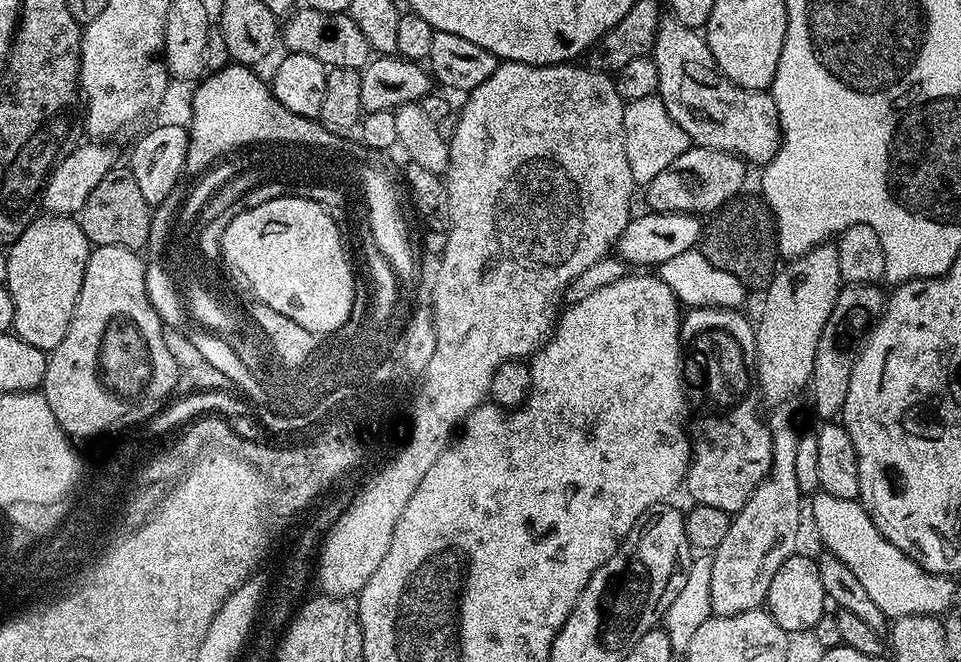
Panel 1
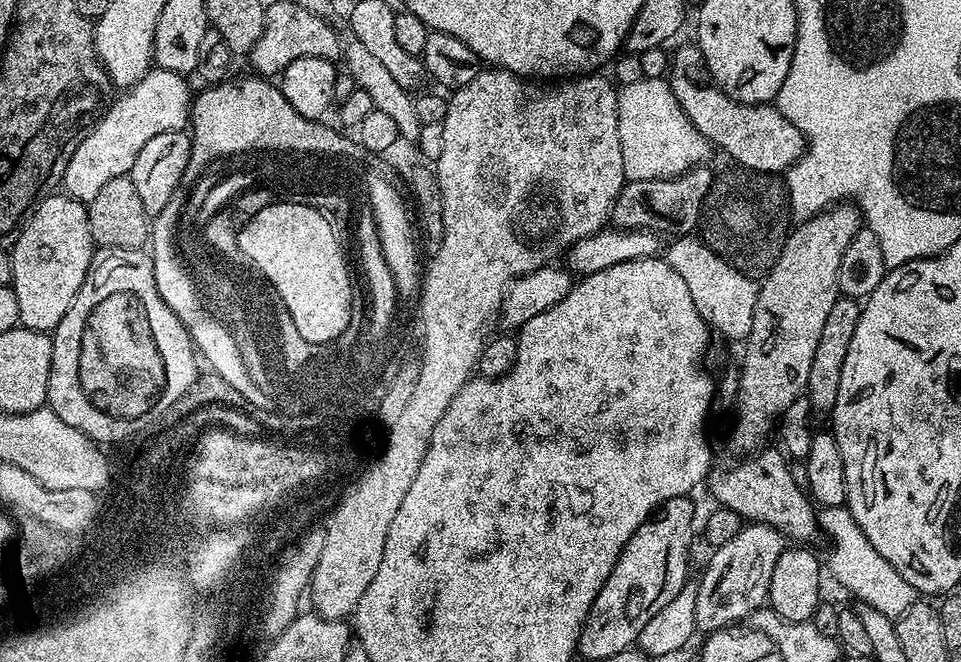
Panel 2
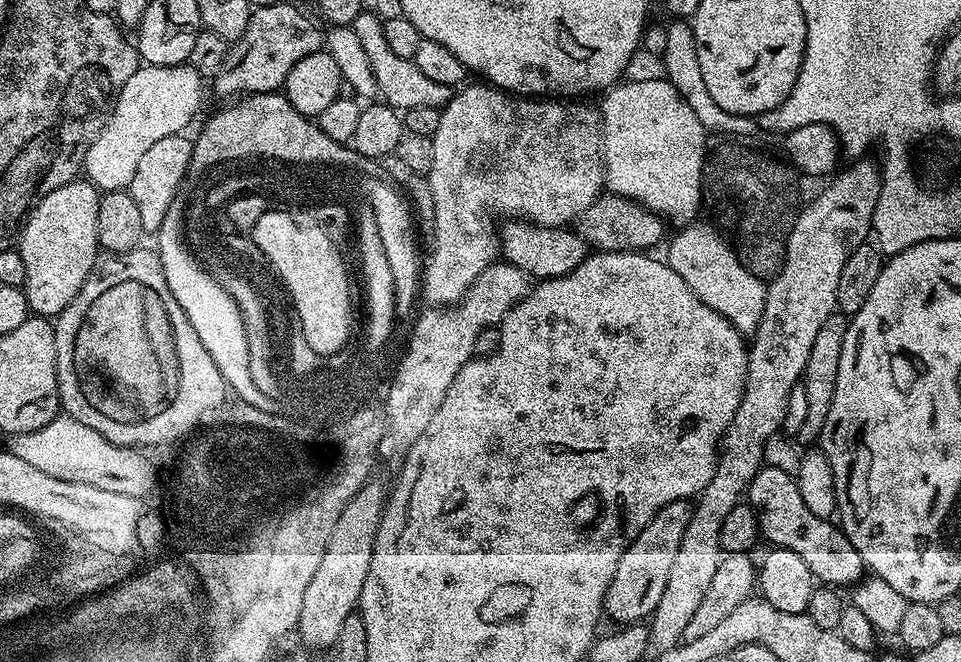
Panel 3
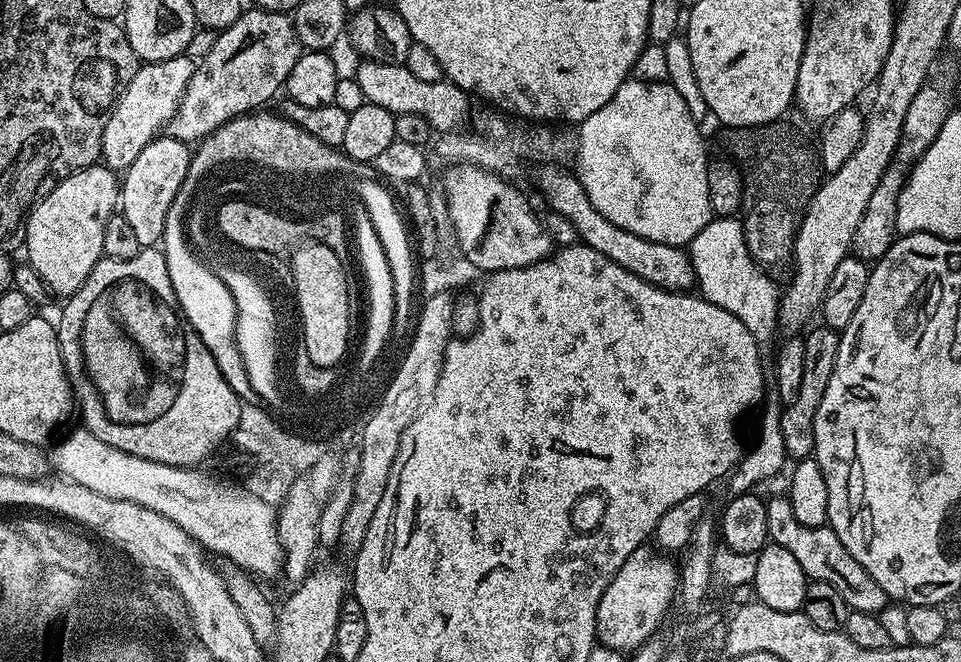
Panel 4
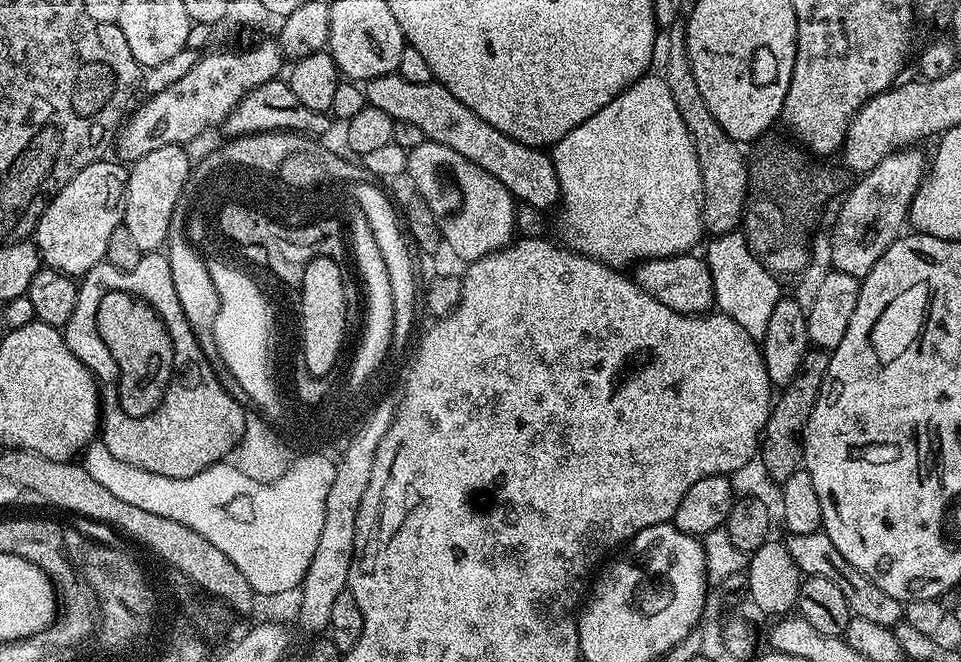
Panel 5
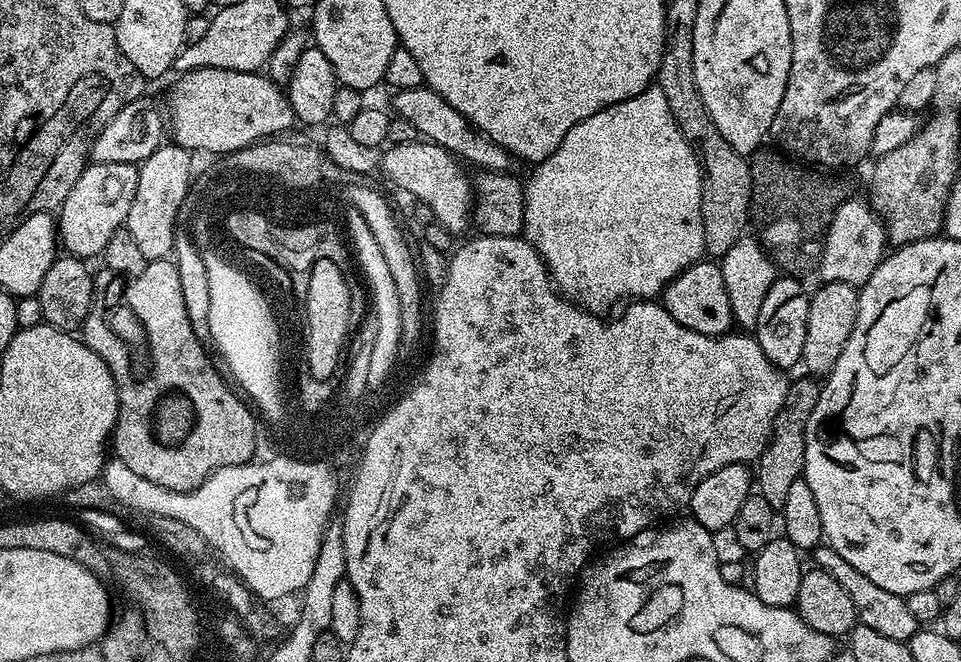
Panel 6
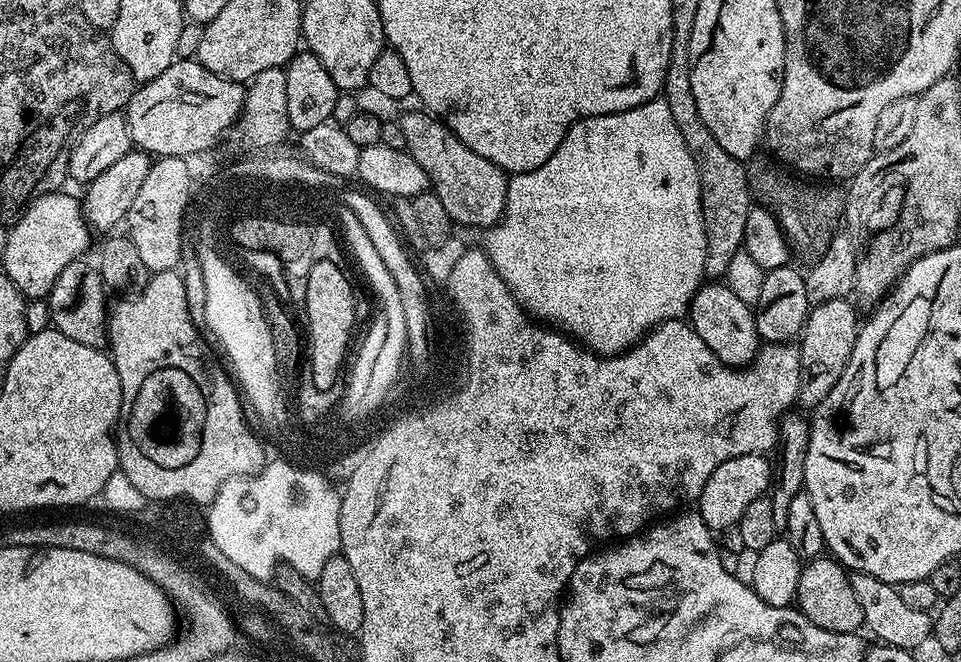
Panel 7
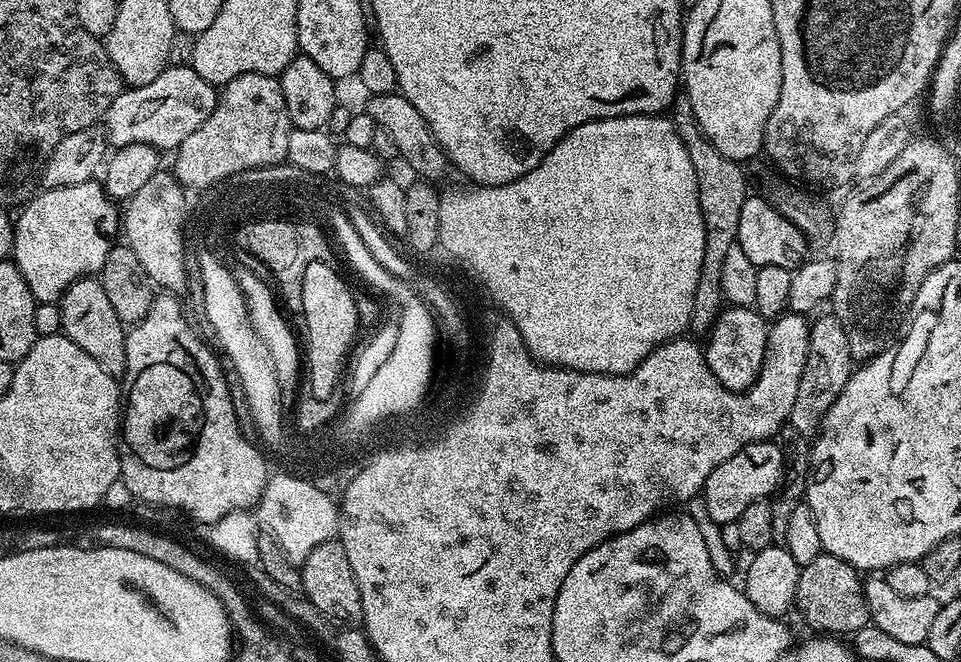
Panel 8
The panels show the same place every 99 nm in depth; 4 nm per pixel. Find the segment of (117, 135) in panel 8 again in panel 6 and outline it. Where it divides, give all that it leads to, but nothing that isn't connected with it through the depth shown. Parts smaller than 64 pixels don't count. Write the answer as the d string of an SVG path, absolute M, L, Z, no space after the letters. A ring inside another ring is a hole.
M196 68L192 72L183 73L179 79L168 92L168 108L172 111L170 136L175 143L193 153L227 154L240 151L261 143L265 138L275 137L275 132L284 132L291 124L297 123L285 89L259 71L231 72L225 68Z

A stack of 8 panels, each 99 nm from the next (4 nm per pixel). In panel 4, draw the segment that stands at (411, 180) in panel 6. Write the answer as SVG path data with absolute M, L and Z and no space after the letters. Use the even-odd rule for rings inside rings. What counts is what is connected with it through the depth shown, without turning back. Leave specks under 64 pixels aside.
M456 164L447 169L442 191L448 202L448 219L460 242L459 255L469 259L481 273L491 274L502 270L525 268L539 260L545 260L554 251L554 241L545 228L545 221L532 209L532 204L512 185L511 179L495 172L488 172L477 164Z

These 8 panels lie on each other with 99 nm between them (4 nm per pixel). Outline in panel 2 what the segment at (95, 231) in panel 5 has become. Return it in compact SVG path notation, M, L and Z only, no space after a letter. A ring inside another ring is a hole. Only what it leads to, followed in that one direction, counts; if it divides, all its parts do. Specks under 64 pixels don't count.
M53 194L37 206L36 213L10 248L10 287L18 294L18 314L23 327L35 332L55 332L94 263L92 251L88 209L81 201L67 194Z

